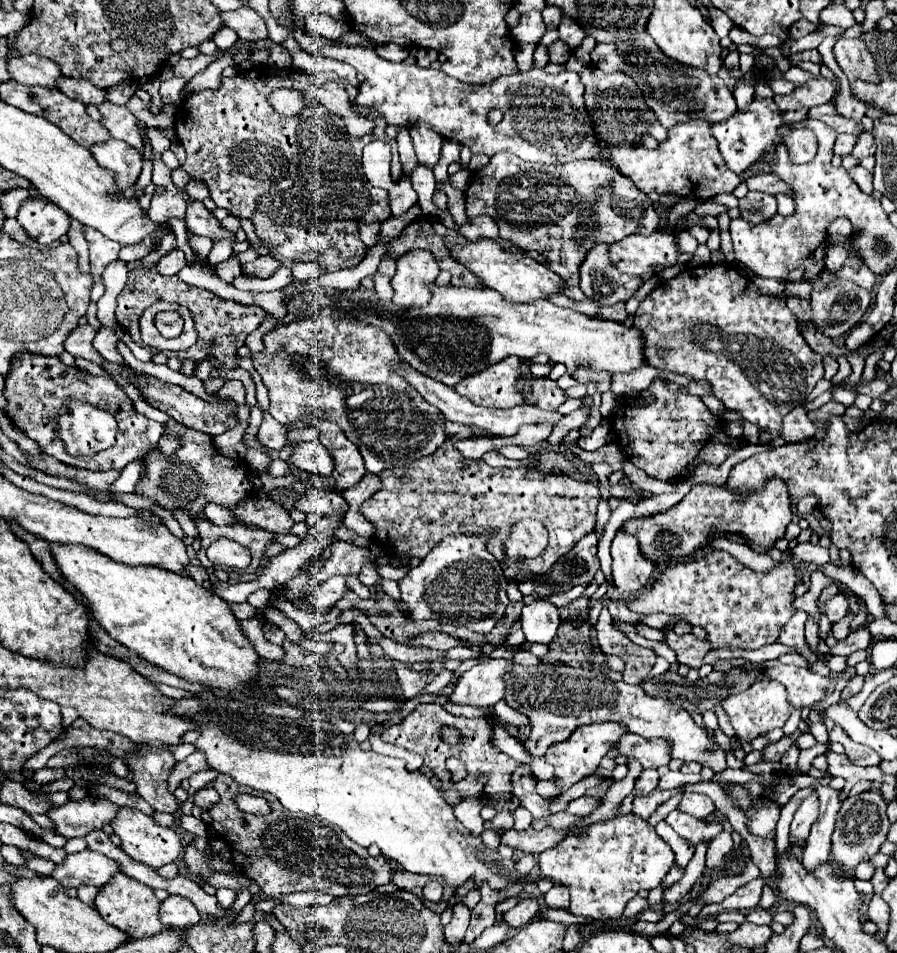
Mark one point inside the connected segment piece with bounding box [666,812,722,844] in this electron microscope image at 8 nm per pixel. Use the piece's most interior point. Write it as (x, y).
(692, 829)

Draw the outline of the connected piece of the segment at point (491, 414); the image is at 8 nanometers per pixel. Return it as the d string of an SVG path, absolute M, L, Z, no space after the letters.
M404 360L400 364L396 364L396 372L400 372L404 376L404 380L414 386L422 398L436 406L448 420L452 422L458 422L458 424L468 424L468 426L476 426L476 428L482 428L486 430L488 434L494 434L494 436L512 436L514 432L518 432L518 428L522 424L540 424L540 422L550 422L550 424L558 424L558 420L562 418L558 412L546 412L546 410L540 410L538 406L530 406L530 404L520 404L516 408L510 408L510 410L496 410L496 408L484 408L484 406L476 406L472 404L468 398L462 398L454 392L454 388L448 388L446 384L440 384L438 380L432 380L430 376L420 376L420 372L416 372L410 364L404 364Z

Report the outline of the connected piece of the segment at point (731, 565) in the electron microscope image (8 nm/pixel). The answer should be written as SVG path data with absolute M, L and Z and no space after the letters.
M712 550L704 558L668 564L646 590L628 600L628 608L642 616L662 612L698 624L708 632L712 648L738 646L744 650L756 650L778 642L782 626L796 612L792 606L796 584L798 566L792 562L790 552L784 552L782 560L774 562L768 572L754 572L728 552Z

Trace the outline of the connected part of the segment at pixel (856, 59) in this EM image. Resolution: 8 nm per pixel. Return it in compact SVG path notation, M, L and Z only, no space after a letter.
M840 38L834 46L834 56L846 78L864 80L864 82L880 82L880 70L874 64L872 54L868 52L864 40L844 40Z

